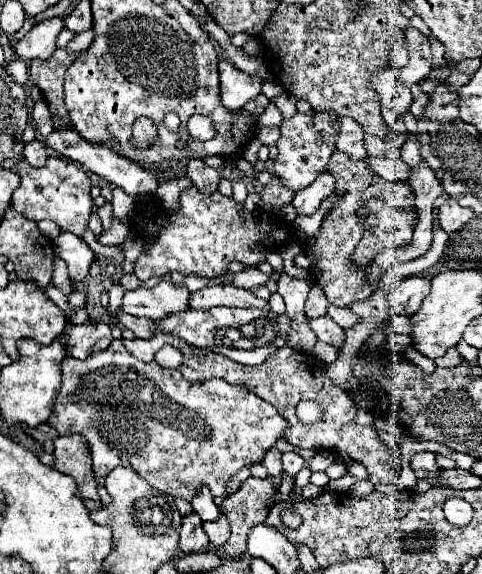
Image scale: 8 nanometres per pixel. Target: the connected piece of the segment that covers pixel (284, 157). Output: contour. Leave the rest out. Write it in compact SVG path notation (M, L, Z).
M295 114L293 118L283 120L281 124L281 138L277 142L279 156L273 162L273 172L281 180L283 186L297 192L307 188L315 178L325 170L333 148L335 148L335 134L337 134L337 116L333 114Z

